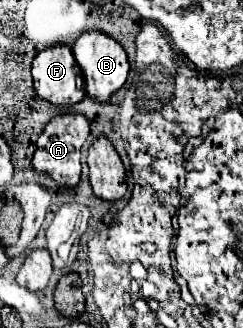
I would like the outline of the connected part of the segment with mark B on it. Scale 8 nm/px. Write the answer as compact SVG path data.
M91 30L81 34L81 38L77 38L77 42L73 44L73 54L85 74L85 86L87 86L87 94L93 98L99 98L101 102L107 100L113 92L117 92L129 74L129 62L127 62L127 54L123 50L123 46L113 40L111 36Z

